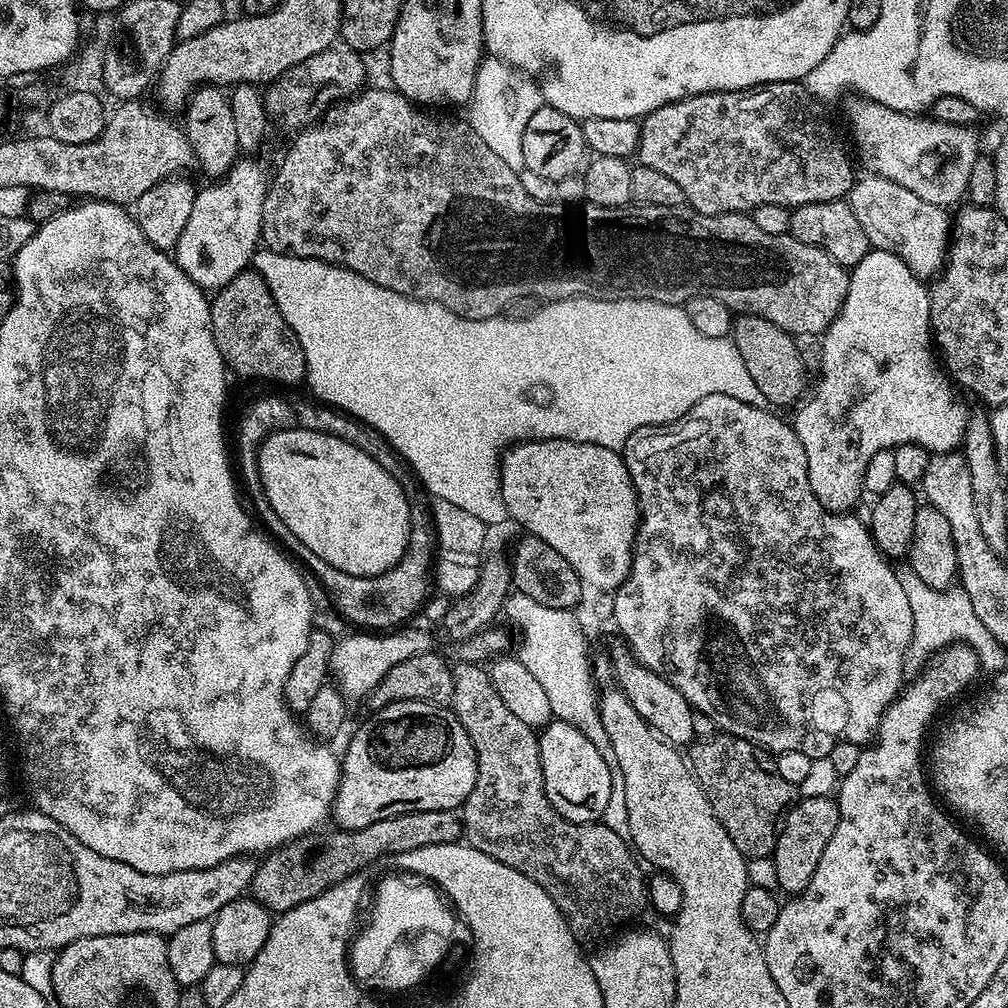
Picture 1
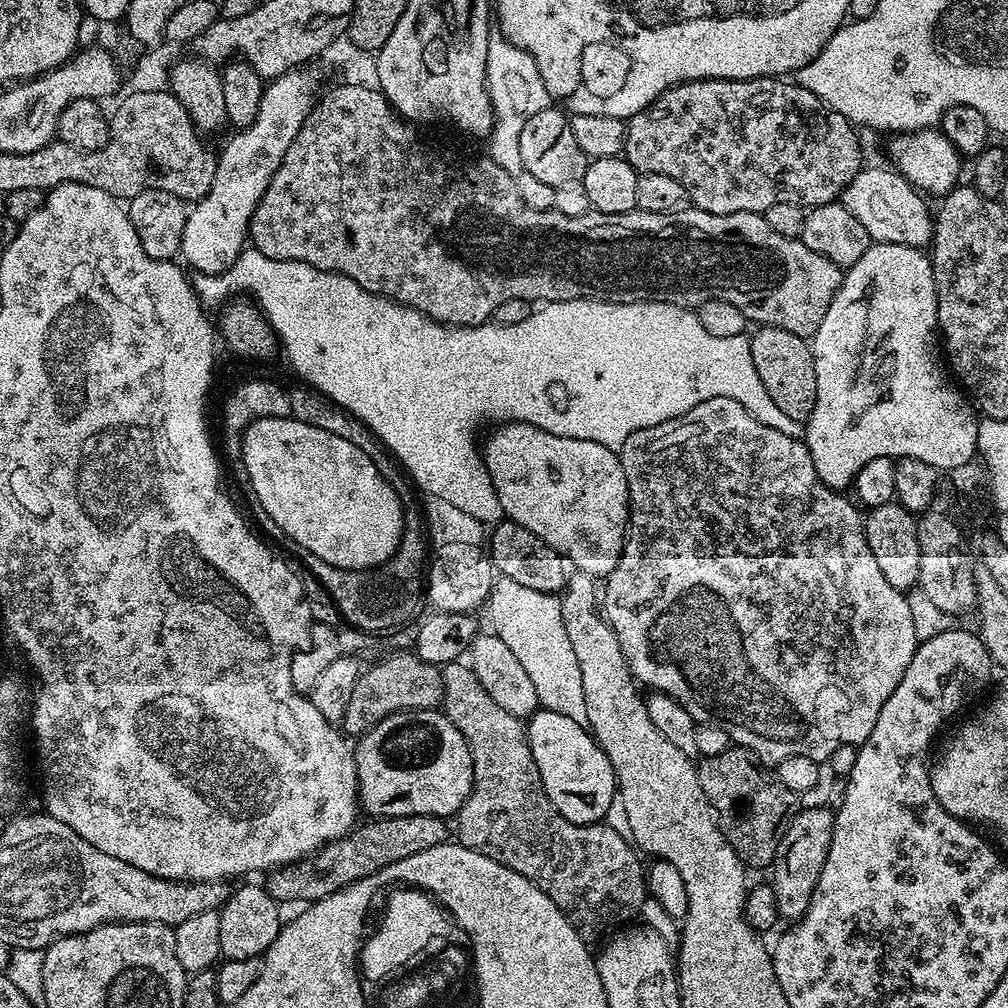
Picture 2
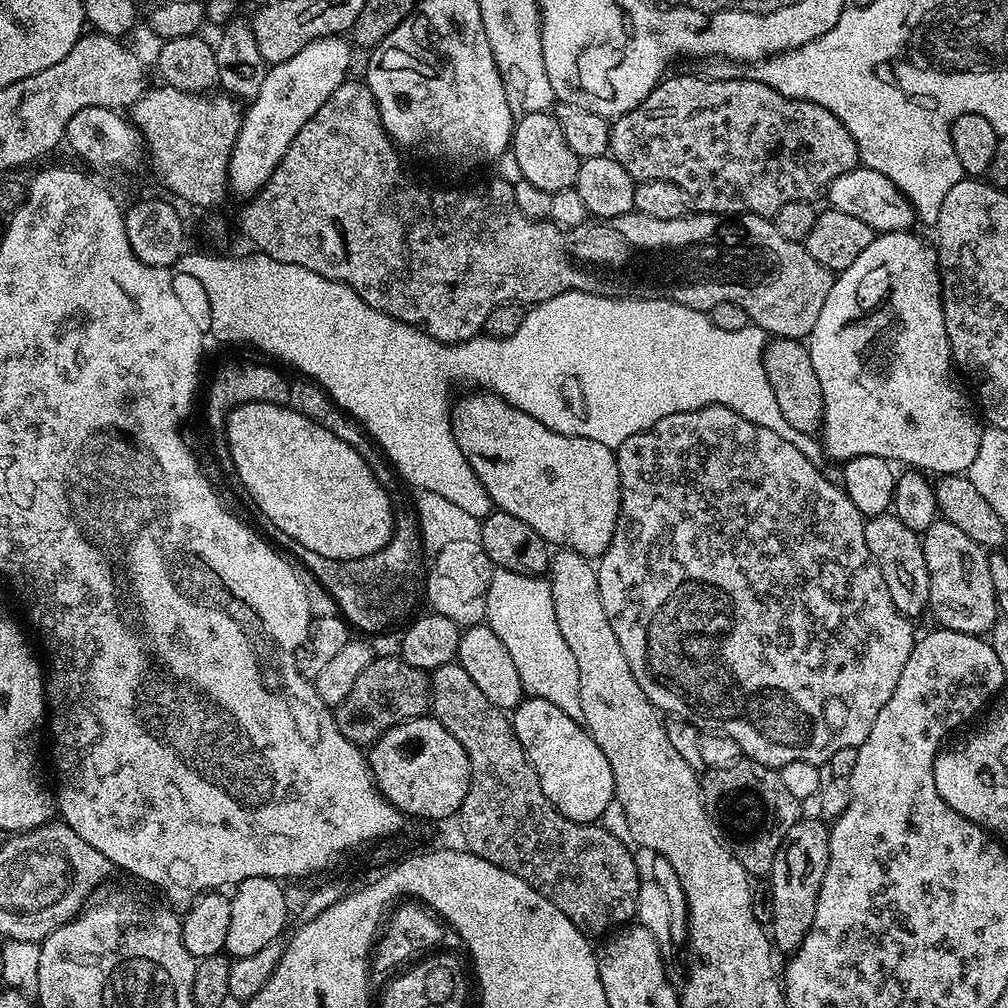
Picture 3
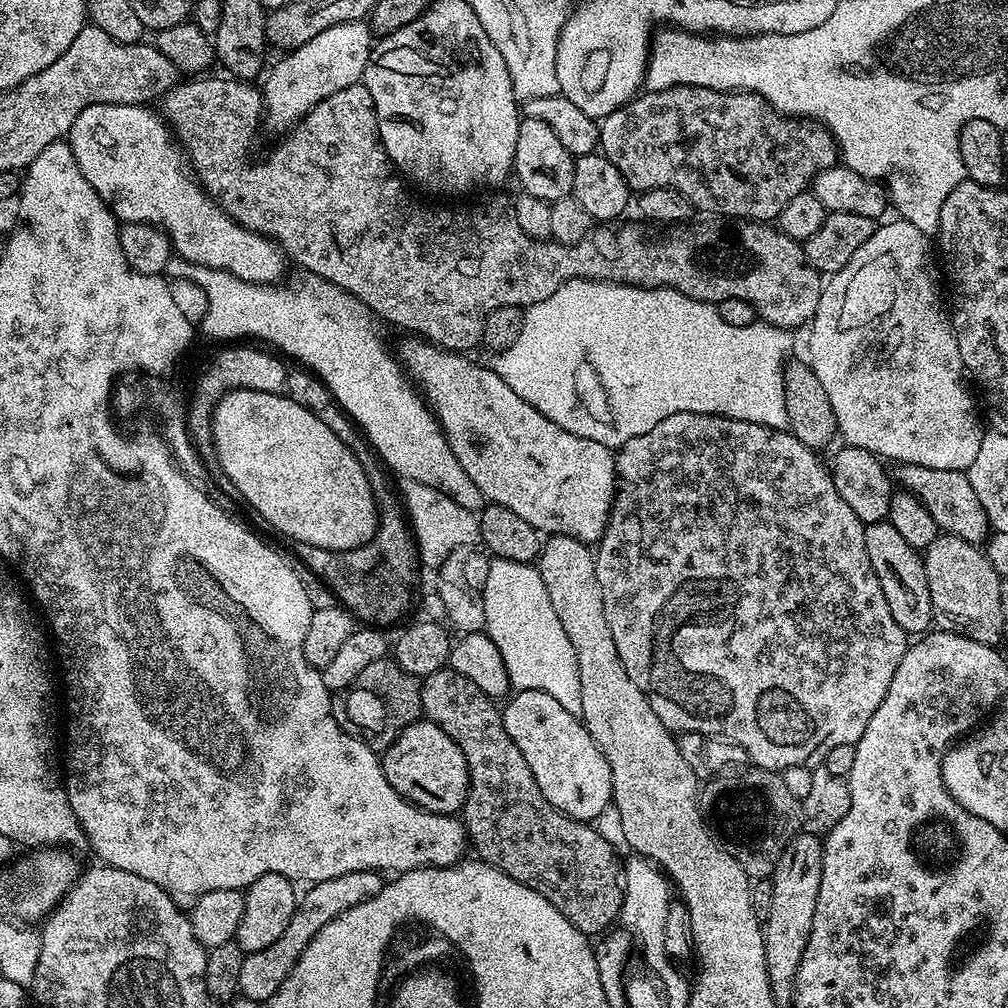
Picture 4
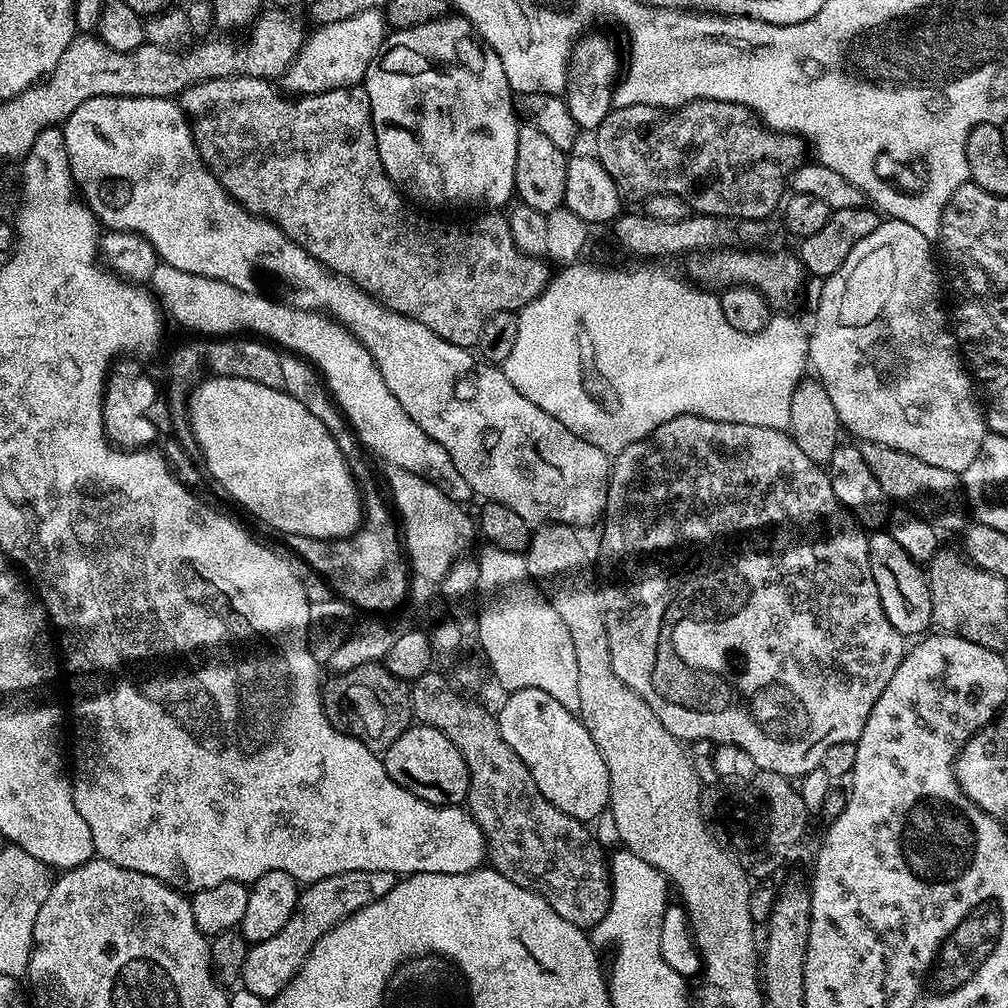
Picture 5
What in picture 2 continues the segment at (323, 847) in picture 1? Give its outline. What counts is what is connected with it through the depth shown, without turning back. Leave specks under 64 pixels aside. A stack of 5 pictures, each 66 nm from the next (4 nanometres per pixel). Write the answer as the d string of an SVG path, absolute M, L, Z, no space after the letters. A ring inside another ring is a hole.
M386 816L372 818L367 822L369 824L361 823L342 838L322 845L310 856L303 856L301 860L296 860L292 864L271 869L266 876L268 893L278 902L321 900L342 890L348 884L374 874L380 868L390 866L390 862L410 858L410 854L419 854L422 850L430 850L430 846L446 844L450 840L450 824L443 816Z

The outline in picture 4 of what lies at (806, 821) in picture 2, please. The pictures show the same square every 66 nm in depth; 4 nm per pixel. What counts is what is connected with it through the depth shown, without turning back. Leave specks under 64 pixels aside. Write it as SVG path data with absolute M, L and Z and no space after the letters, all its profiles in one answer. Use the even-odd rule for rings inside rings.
M801 830L782 850L778 866L771 874L773 898L769 916L763 925L764 953L770 990L780 1006L791 1005L796 994L798 966L802 966L802 954L806 954L806 942L810 942L810 926L814 926L814 910L818 906L823 857L821 837L811 831Z

